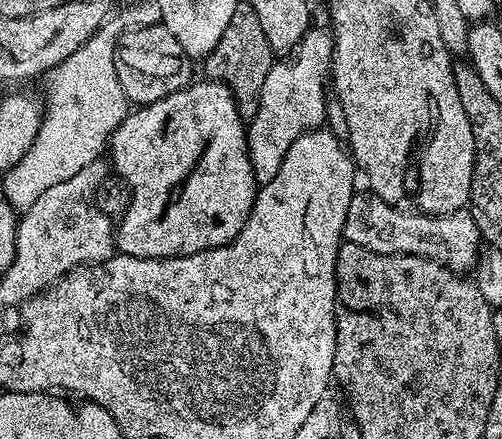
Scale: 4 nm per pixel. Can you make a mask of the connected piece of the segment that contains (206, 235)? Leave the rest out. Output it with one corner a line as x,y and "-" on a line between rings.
209,77
200,79
176,93
168,93
160,101
131,110
110,138
108,159
113,174
118,174
128,188
128,202
116,223
116,247
121,254
175,259
178,255
200,253
230,243
248,221
256,184
246,144
247,124
226,86

